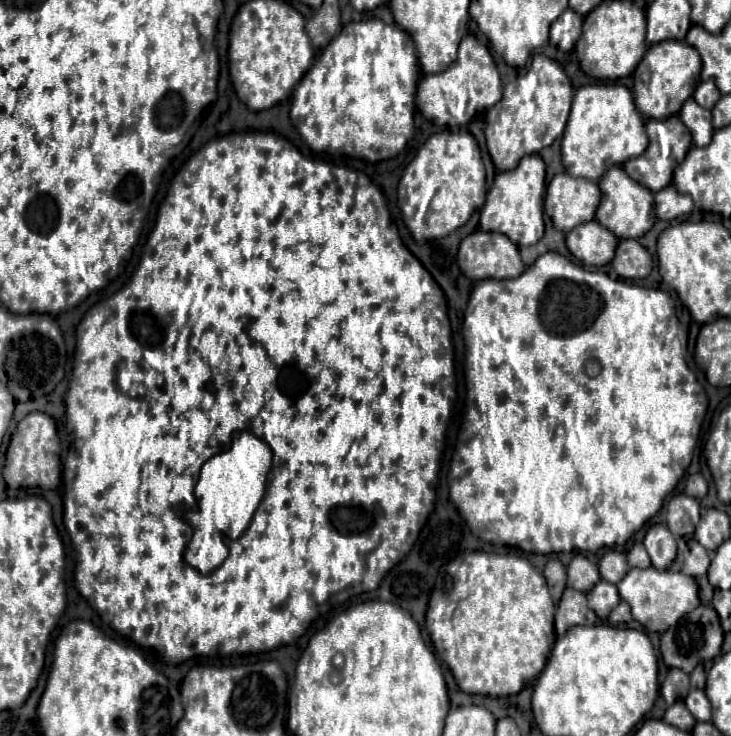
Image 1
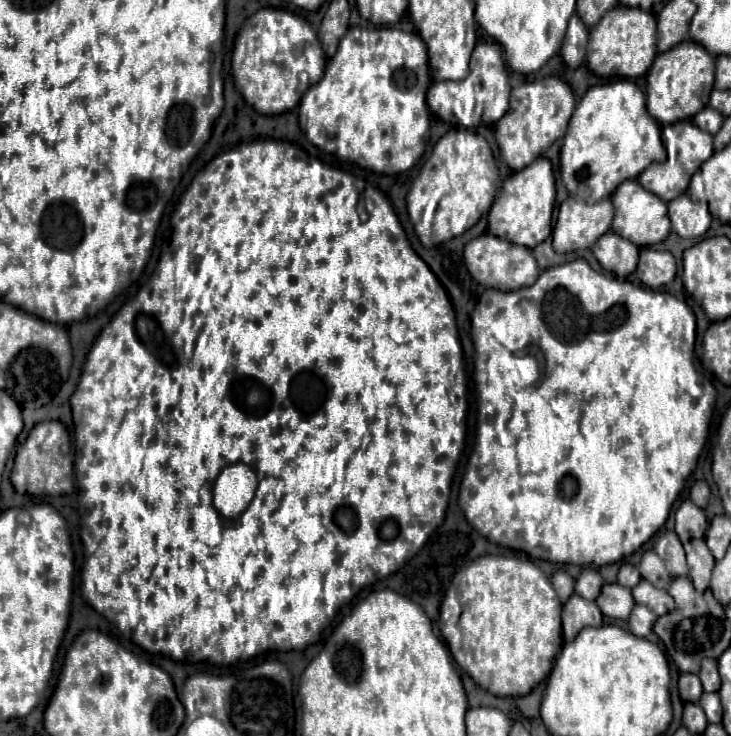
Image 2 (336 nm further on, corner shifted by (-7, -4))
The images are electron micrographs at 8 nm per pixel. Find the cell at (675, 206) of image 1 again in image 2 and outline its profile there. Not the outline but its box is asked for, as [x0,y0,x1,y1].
[668,193,710,237]

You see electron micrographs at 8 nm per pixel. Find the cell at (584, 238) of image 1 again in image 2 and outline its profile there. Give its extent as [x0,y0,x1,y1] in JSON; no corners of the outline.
[592,231,640,277]

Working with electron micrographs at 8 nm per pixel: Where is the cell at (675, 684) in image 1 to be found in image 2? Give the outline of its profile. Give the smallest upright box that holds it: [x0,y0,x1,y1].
[678,673,702,703]

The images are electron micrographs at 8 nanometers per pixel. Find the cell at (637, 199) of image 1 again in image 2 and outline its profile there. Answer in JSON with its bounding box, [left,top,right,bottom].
[612,179,670,247]

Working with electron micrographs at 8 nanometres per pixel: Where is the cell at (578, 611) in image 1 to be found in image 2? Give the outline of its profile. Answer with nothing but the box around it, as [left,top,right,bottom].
[562,595,602,643]

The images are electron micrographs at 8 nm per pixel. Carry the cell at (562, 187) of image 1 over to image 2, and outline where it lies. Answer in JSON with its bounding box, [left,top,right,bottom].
[554,199,614,253]

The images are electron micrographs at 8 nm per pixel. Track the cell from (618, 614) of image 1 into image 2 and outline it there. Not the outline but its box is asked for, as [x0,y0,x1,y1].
[628,605,658,637]

